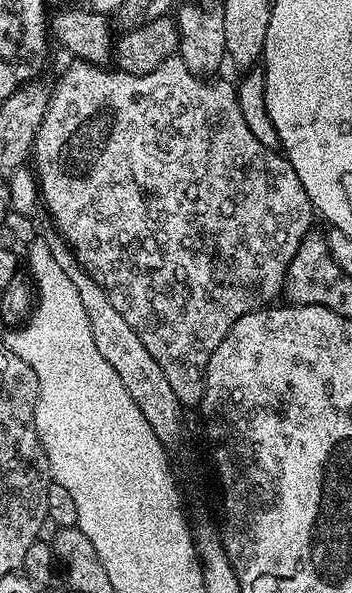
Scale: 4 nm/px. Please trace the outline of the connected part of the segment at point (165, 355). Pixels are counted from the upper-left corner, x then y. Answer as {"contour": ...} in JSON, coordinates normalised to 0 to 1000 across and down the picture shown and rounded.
{"contour":[[[506,91],[457,105],[446,118],[398,128],[335,118],[301,121],[301,113],[276,108],[210,106],[182,118],[168,138],[153,140],[139,185],[99,234],[94,283],[105,292],[119,349],[134,349],[148,371],[142,376],[202,417],[219,442],[267,469],[276,482],[310,496],[310,509],[332,516],[344,536],[389,556],[389,570],[401,570],[412,590],[446,604],[446,617],[469,624],[469,637],[480,637],[480,651],[491,651],[491,664],[503,664],[511,683],[574,683],[594,604],[605,604],[605,590],[628,583],[628,570],[651,563],[673,536],[778,514],[790,508],[781,504],[795,504],[821,442],[832,442],[832,428],[844,428],[855,408],[886,390],[889,352],[878,327],[866,327],[866,314],[855,314],[844,287],[832,287],[801,255],[741,246],[719,219],[696,212],[665,140],[625,132],[551,128]]]}

